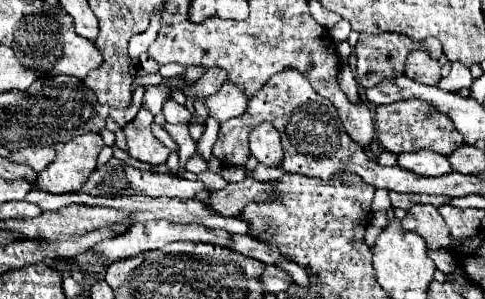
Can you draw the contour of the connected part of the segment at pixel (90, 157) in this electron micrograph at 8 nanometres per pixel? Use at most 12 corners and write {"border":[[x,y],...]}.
{"border":[[98,133],[54,145],[38,173],[50,195],[80,191],[104,141]]}

